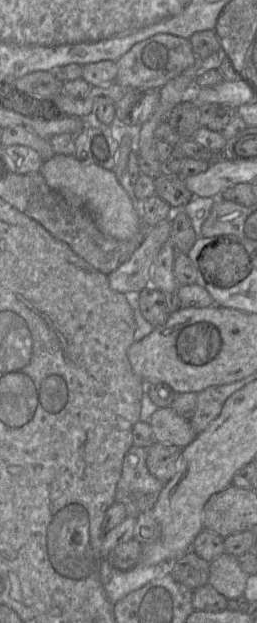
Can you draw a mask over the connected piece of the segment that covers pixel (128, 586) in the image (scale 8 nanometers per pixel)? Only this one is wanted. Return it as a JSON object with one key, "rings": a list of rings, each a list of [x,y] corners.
{"rings":[[[104,559],[100,569],[100,580],[107,598],[115,605],[117,601],[129,593],[166,573],[168,573],[167,565],[146,566],[138,563],[129,570],[121,571],[112,567]]]}

